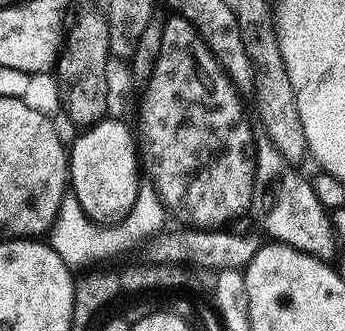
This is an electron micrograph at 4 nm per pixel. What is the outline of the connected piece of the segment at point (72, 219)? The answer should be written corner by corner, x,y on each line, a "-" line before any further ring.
150,188
140,189
131,211
119,222
110,224
93,222
81,208
77,196
69,192
61,200
61,208
55,217
55,223
51,225
49,245
53,252
57,252
57,256
61,256
61,260
65,260
65,264
70,266
72,271
83,272
94,267
94,262
115,258
118,254
133,249
138,242
146,243
168,225
166,222
169,222
169,215
163,207
161,196
157,196
157,192

